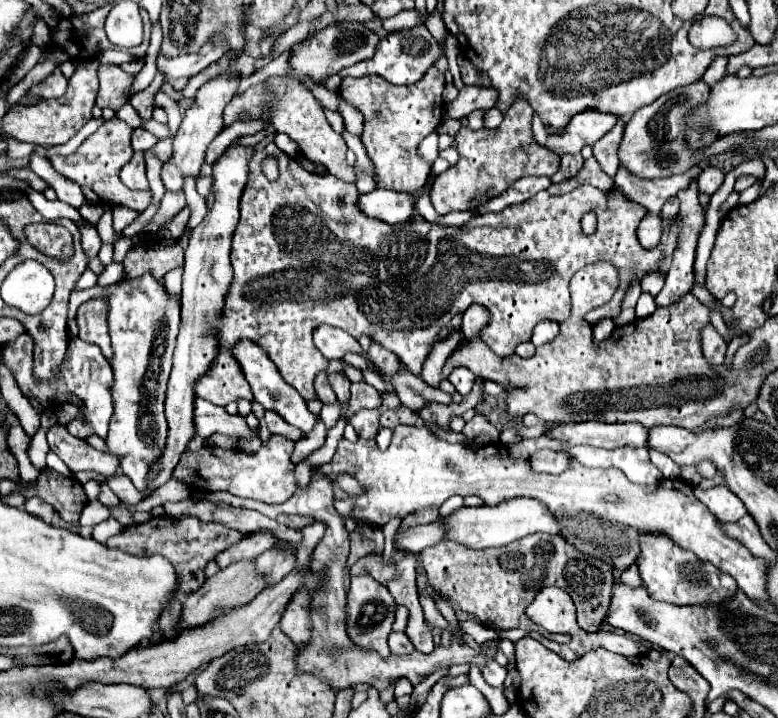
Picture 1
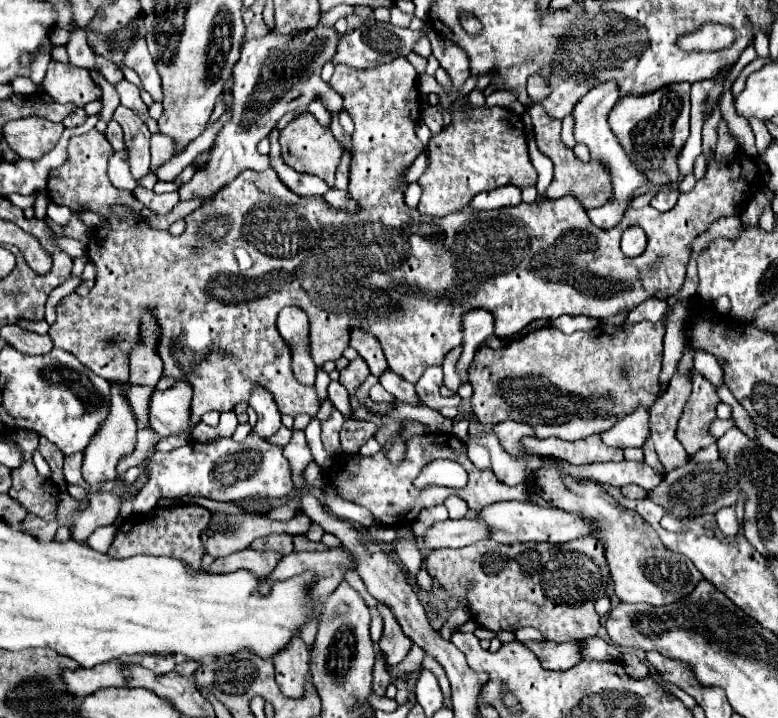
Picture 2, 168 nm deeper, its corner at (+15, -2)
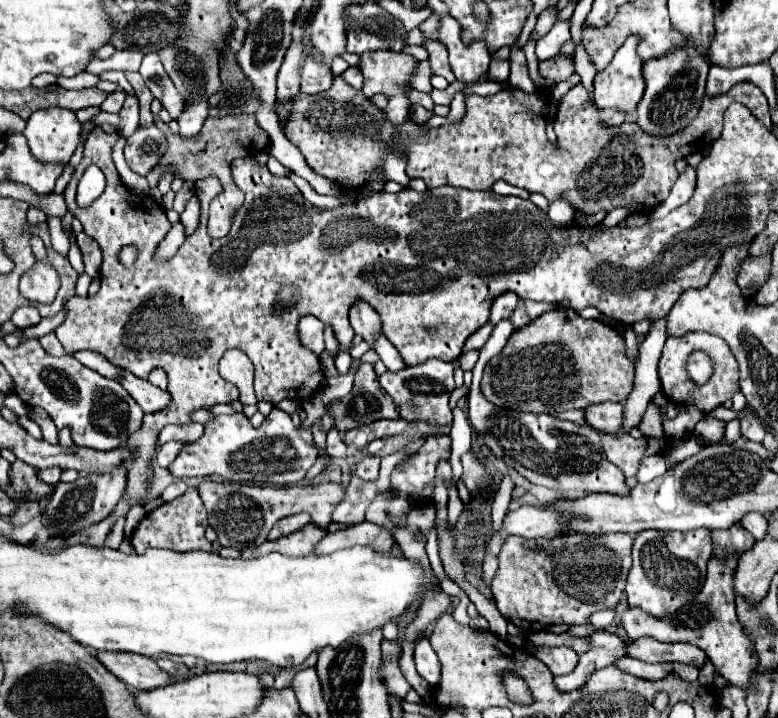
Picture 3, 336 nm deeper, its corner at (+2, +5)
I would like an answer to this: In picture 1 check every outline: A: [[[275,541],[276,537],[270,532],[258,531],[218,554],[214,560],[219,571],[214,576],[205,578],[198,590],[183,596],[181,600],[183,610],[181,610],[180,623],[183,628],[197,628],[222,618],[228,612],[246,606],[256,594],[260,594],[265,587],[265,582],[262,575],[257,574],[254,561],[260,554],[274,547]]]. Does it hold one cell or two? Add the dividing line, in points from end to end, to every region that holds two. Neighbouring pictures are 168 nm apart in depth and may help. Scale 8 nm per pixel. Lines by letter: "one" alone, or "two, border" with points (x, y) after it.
A: two, border (253, 562), (247, 560), (237, 561), (226, 565), (219, 571)

